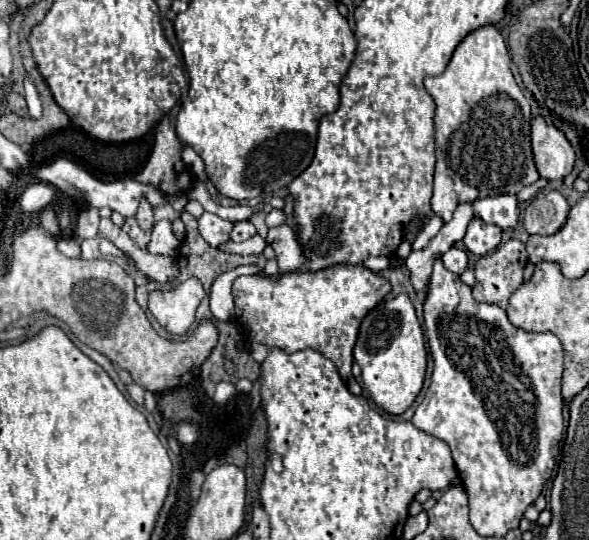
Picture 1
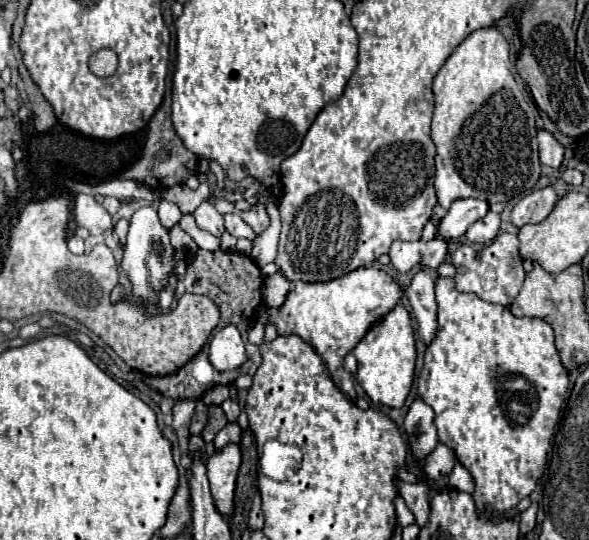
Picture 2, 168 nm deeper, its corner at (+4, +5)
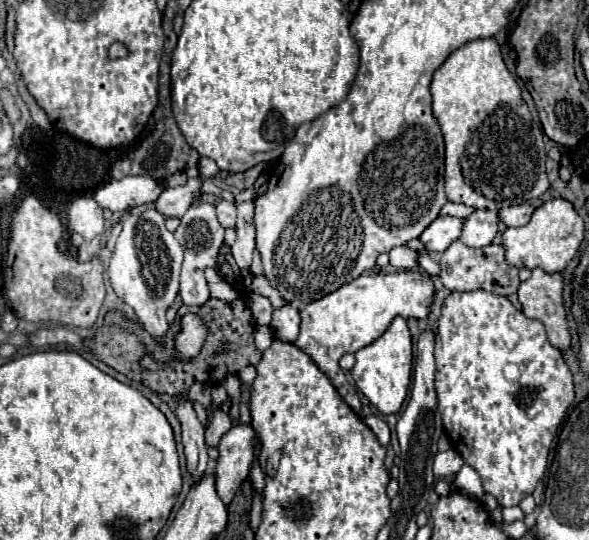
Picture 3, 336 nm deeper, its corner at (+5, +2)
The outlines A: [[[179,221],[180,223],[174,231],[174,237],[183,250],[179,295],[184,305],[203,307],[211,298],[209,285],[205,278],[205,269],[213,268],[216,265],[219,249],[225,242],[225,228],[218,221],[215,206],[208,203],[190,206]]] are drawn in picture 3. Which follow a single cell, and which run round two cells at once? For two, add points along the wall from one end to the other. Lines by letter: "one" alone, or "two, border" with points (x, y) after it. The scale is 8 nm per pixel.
A: one

